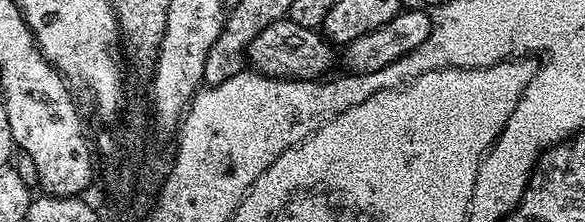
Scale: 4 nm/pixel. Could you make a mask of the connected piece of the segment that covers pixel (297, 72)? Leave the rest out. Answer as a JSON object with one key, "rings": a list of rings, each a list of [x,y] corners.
{"rings":[[[290,19],[274,21],[253,39],[245,57],[250,68],[264,77],[282,77],[285,81],[317,81],[328,76],[331,64],[336,64],[337,53],[332,42],[322,32],[297,27]]]}

